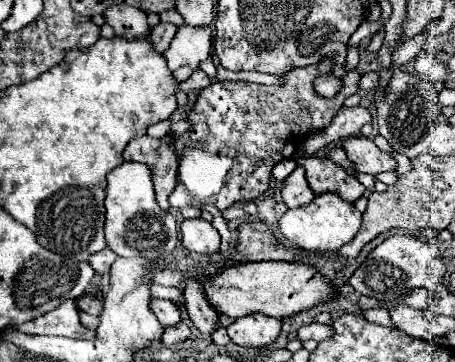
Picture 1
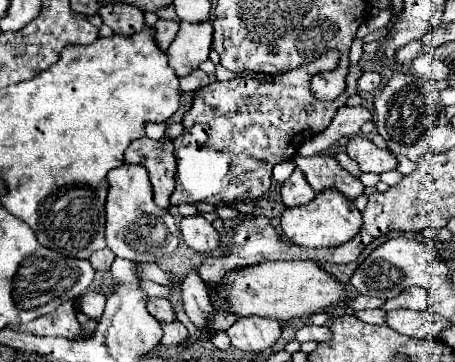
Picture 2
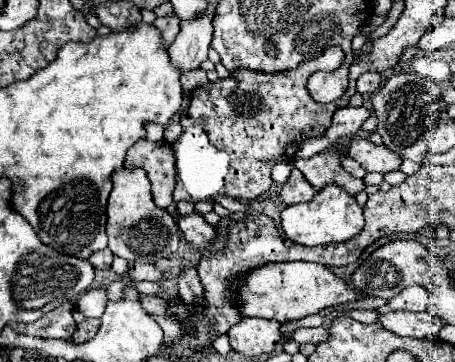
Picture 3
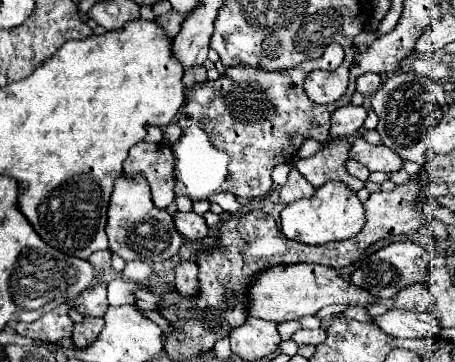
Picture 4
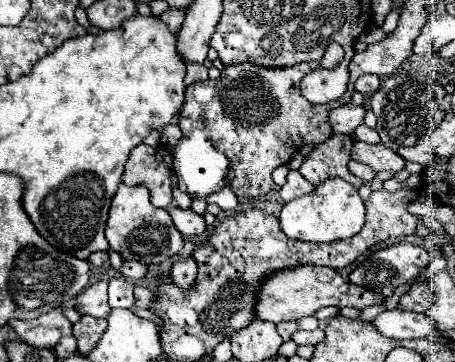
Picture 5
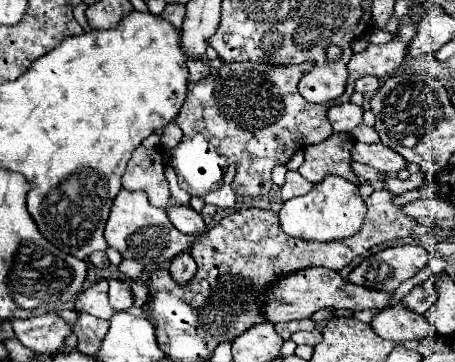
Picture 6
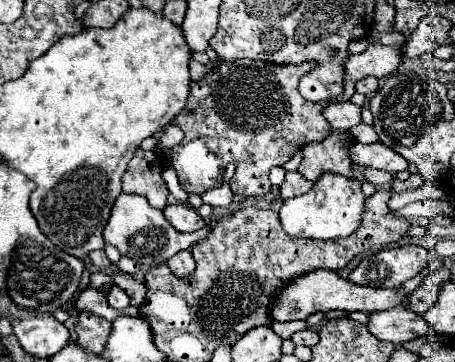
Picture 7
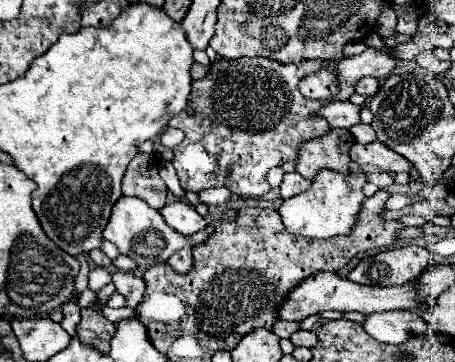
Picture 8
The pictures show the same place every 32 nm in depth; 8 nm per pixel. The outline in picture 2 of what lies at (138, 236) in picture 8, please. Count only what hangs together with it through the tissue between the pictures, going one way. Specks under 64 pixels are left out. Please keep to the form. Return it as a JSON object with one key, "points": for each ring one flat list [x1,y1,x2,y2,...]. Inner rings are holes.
{"points":[[120,166,108,174,110,190,106,198,106,240,108,248,126,260,156,262,178,248,178,226,168,210,156,206,152,184,144,166]]}

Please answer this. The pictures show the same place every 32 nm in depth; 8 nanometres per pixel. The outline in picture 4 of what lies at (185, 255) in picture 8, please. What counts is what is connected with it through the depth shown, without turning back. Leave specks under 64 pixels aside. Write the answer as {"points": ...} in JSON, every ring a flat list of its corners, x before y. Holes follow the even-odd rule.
{"points":[[192,260,180,262,180,264,176,264,174,272,176,272,174,282,176,282,176,288,180,294,192,296,198,292,198,266,196,266,196,262,192,262]]}

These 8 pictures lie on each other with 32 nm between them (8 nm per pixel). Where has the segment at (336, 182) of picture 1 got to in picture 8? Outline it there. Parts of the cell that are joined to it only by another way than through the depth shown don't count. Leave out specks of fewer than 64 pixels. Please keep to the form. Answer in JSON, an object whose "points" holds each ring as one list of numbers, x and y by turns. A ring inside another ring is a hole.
{"points":[[330,128,324,136,300,144,296,172,308,180,316,176,316,170,324,170,324,168,336,172,348,172,348,164,350,164,348,152,352,144,354,144,354,136,348,130]]}

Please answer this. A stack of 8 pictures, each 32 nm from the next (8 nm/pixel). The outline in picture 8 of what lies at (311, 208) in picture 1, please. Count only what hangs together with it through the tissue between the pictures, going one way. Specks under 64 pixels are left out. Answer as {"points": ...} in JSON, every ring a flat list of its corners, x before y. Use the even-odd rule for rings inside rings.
{"points":[[320,170,312,180,312,186,302,194,284,200,278,212,282,214,282,220,288,232,298,236,332,238,338,234,346,234,356,222,360,204,364,200,362,188,366,182,368,182,368,176,364,172,350,172,350,180,348,180,348,176,336,170]]}

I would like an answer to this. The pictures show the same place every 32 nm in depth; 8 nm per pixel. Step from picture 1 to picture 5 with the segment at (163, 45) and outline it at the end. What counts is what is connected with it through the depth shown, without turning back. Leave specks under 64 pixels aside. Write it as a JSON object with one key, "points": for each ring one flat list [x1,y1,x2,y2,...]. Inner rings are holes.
{"points":[[170,8,166,10,160,20,164,20,168,26,172,26,172,32,178,32,182,22,184,22,184,10,178,10,178,8]]}

